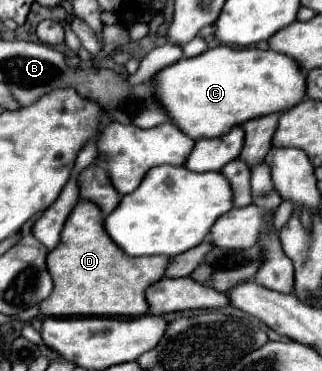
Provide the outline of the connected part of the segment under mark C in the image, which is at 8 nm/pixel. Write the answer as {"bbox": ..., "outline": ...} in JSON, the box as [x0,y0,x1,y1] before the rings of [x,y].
{"bbox":[156,45,306,139],"outline":[[[220,45],[198,57],[168,65],[156,73],[156,97],[172,113],[172,121],[192,139],[220,137],[246,121],[284,113],[306,97],[306,71],[288,55],[272,49],[230,49]]]}

